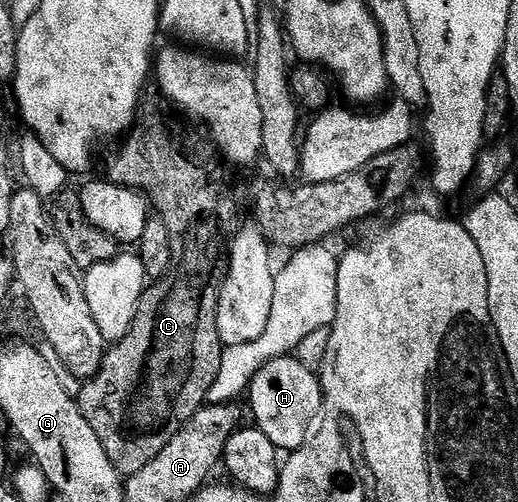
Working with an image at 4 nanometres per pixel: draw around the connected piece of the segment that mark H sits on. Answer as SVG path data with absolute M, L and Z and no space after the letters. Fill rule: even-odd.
M293 355L268 362L254 376L248 389L248 401L254 411L253 423L279 450L299 448L322 409L322 382L315 372L301 364Z

